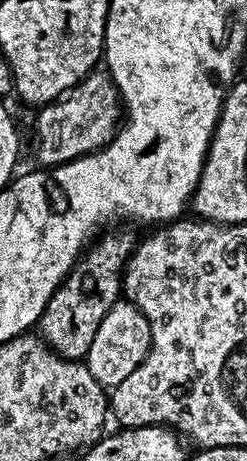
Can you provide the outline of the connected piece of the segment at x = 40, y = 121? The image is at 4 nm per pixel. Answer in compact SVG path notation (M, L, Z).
M94 70L84 76L74 88L68 88L60 98L44 105L38 112L41 112L37 116L37 160L41 163L38 165L56 166L101 151L116 136L117 129L122 123L123 101L108 71Z

